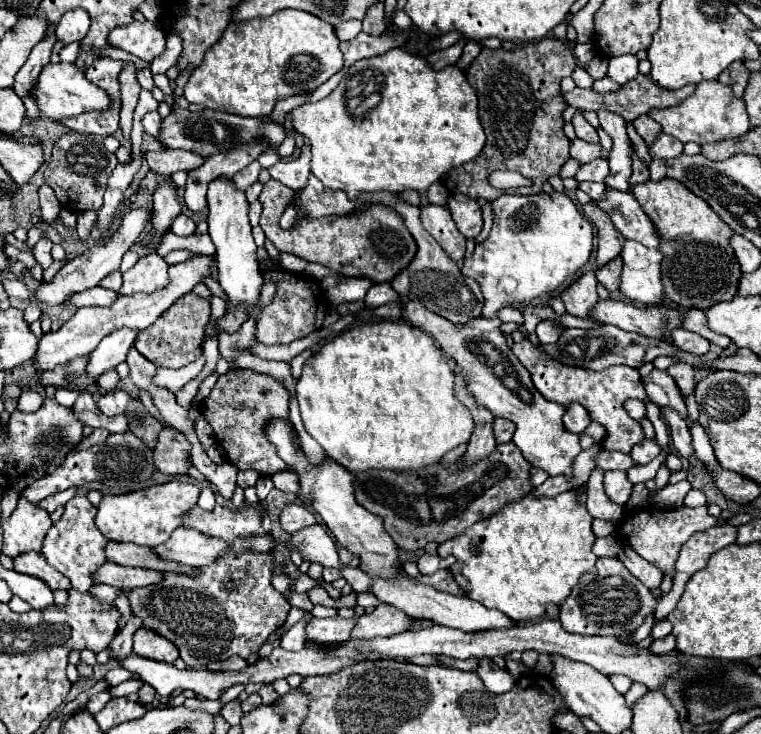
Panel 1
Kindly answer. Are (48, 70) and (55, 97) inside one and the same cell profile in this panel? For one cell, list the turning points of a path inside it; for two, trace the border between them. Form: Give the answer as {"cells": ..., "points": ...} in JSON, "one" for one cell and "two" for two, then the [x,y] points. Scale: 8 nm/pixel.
{"cells":"one","points":[[49,84]]}

